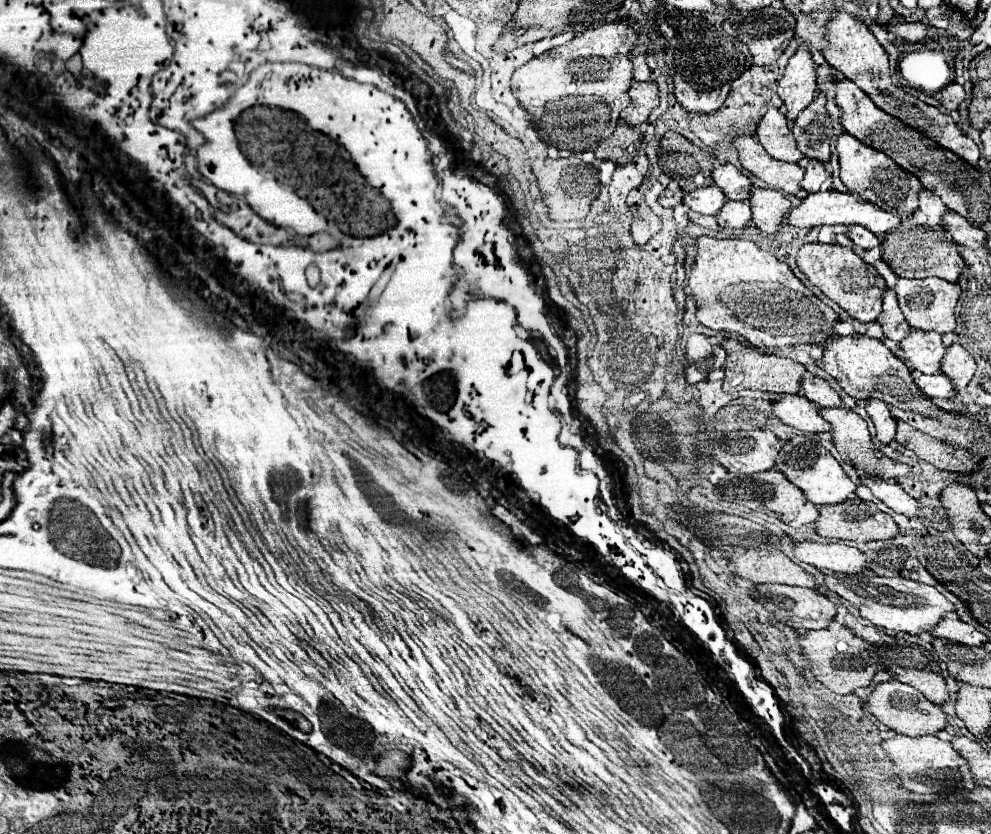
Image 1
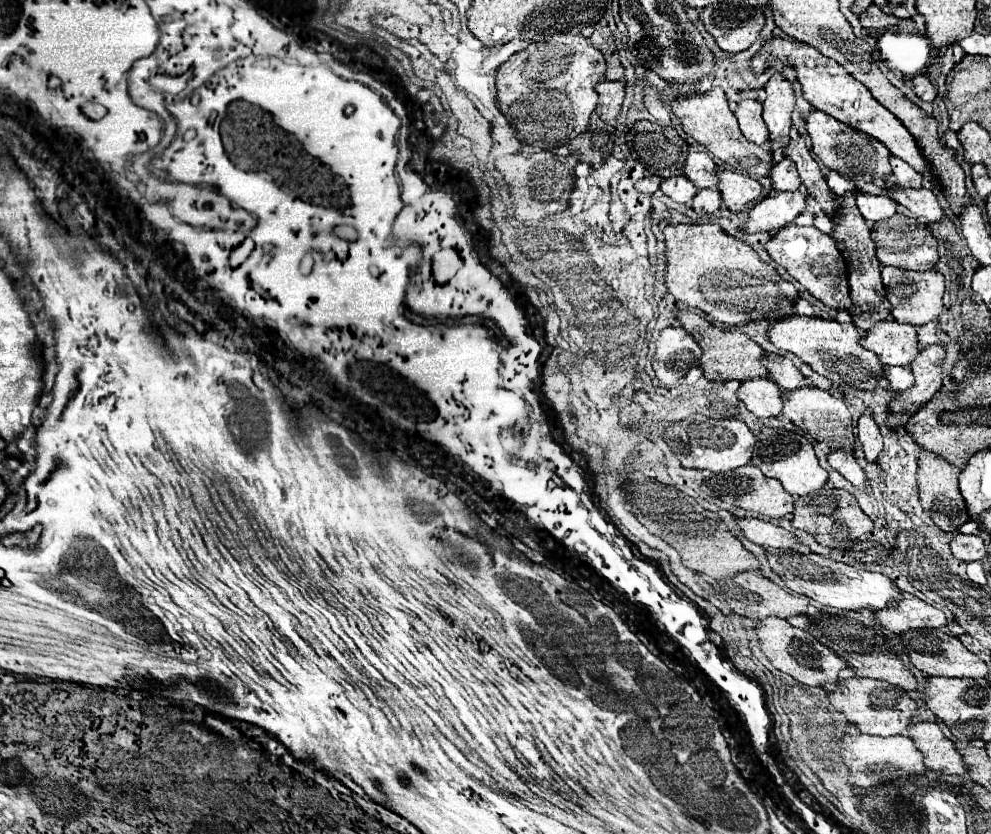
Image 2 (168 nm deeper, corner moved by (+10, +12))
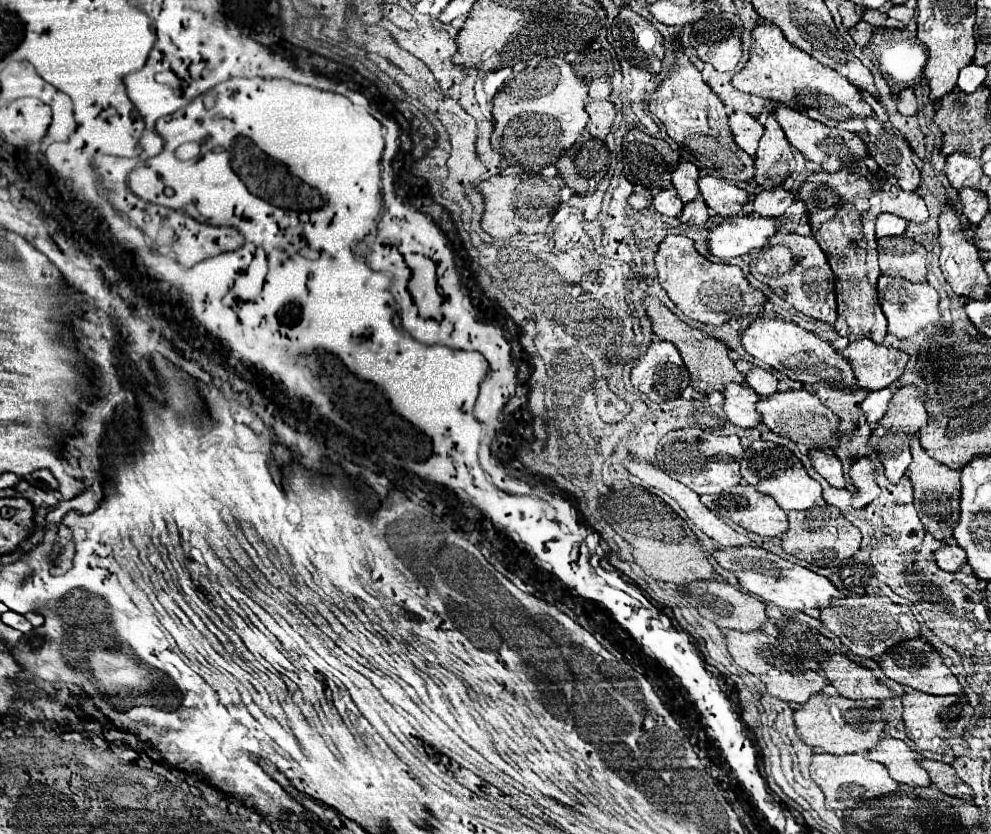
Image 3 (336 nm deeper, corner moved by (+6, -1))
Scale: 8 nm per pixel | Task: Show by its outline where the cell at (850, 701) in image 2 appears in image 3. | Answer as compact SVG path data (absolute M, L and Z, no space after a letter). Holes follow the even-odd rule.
M812 696L806 704L796 706L796 726L798 732L802 734L804 742L812 744L818 752L830 752L830 754L858 754L864 750L870 750L870 746L878 746L878 742L884 738L884 728L886 722L876 720L876 722L862 722L848 720L848 714L856 708L856 700L848 700L842 696L830 696L830 698L822 698L822 696Z

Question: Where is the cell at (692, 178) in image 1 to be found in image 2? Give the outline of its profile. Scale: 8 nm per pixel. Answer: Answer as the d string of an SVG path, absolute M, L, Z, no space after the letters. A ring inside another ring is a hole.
M636 121L626 133L626 143L630 147L630 155L650 173L662 179L682 175L688 145L680 139L676 129L650 121Z

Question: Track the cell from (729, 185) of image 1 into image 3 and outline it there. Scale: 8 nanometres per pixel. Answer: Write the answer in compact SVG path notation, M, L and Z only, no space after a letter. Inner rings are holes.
M680 160L680 164L672 172L672 184L678 190L682 202L692 202L694 198L700 196L698 178L700 178L700 170L692 162Z

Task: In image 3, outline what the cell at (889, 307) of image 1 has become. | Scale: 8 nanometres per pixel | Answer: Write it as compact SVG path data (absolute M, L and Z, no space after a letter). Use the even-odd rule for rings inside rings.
M846 166L844 170L840 170L836 174L828 174L828 172L812 174L800 186L798 198L806 204L812 228L816 230L814 238L818 240L820 248L826 252L830 268L834 270L836 300L838 300L838 320L836 320L834 328L840 332L840 336L846 336L850 342L858 340L858 338L870 338L874 342L882 342L888 330L886 330L886 316L884 316L882 308L878 306L878 296L876 296L878 294L876 282L878 282L878 276L880 276L878 252L870 246L870 242L866 242L866 238L872 236L874 218L880 212L892 212L892 214L908 218L910 222L916 222L916 224L926 222L928 220L926 202L916 192L904 192L890 174L884 174L884 172L874 174L866 166L856 166L856 168Z

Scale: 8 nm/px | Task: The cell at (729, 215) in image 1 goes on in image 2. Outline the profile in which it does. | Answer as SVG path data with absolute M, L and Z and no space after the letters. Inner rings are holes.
M702 189L694 195L692 199L692 209L698 215L706 215L706 213L714 213L722 207L722 197L718 193L718 189Z

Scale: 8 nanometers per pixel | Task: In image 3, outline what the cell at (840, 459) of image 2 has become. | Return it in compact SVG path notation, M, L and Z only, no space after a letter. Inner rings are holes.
M812 450L812 464L814 468L826 478L826 482L834 488L848 488L848 482L844 478L844 468L842 462L836 458L832 452L822 452L822 450Z

